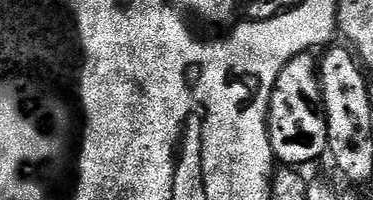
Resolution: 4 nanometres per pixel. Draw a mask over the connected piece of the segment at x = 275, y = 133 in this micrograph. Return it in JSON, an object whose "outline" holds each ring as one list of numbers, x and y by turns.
{"outline":[[310,52,293,56,280,70,276,86,272,90,266,125,270,145,274,147,274,159,282,164,310,164,327,155,329,127,323,111,322,85,319,83,319,61]]}

